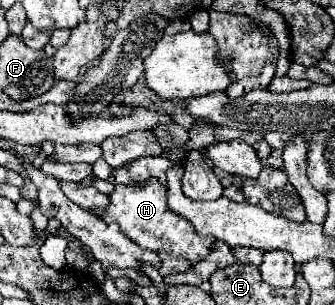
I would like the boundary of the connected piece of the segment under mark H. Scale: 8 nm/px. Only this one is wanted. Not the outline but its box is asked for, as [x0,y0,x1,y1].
[101,178,215,266]

